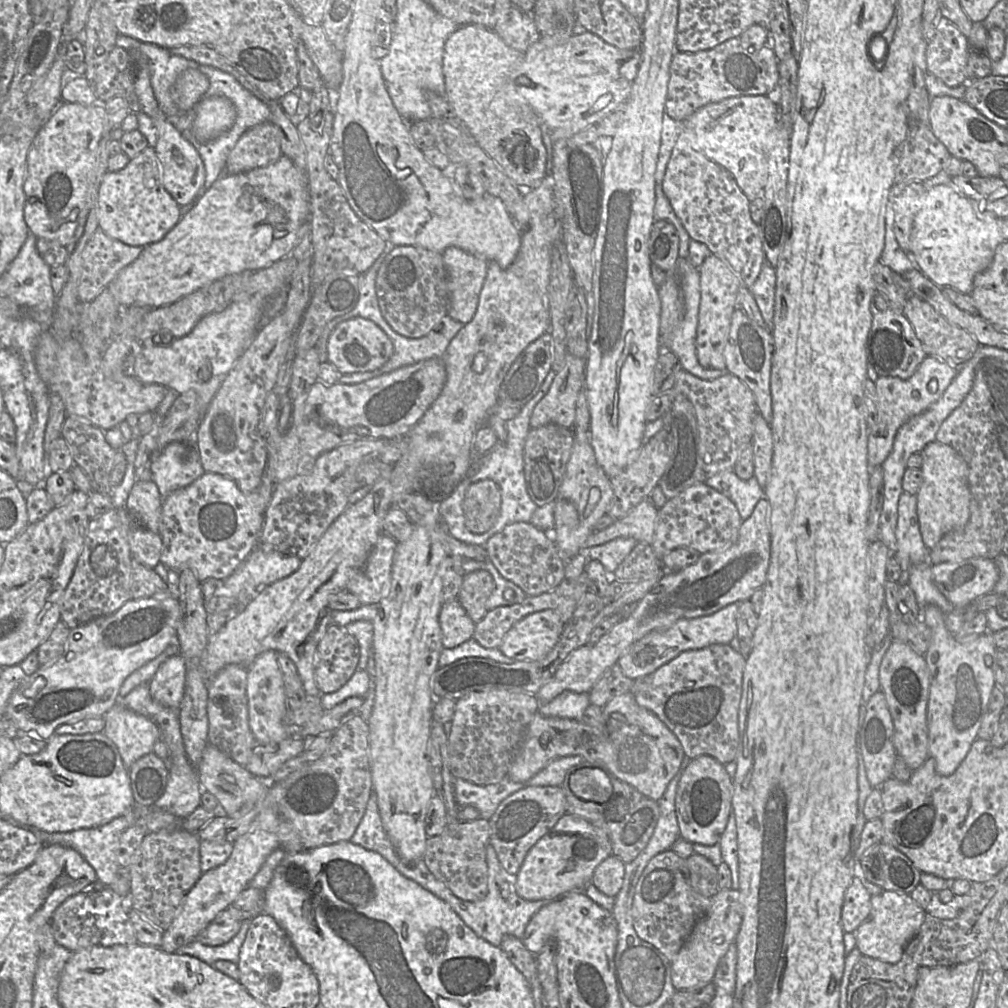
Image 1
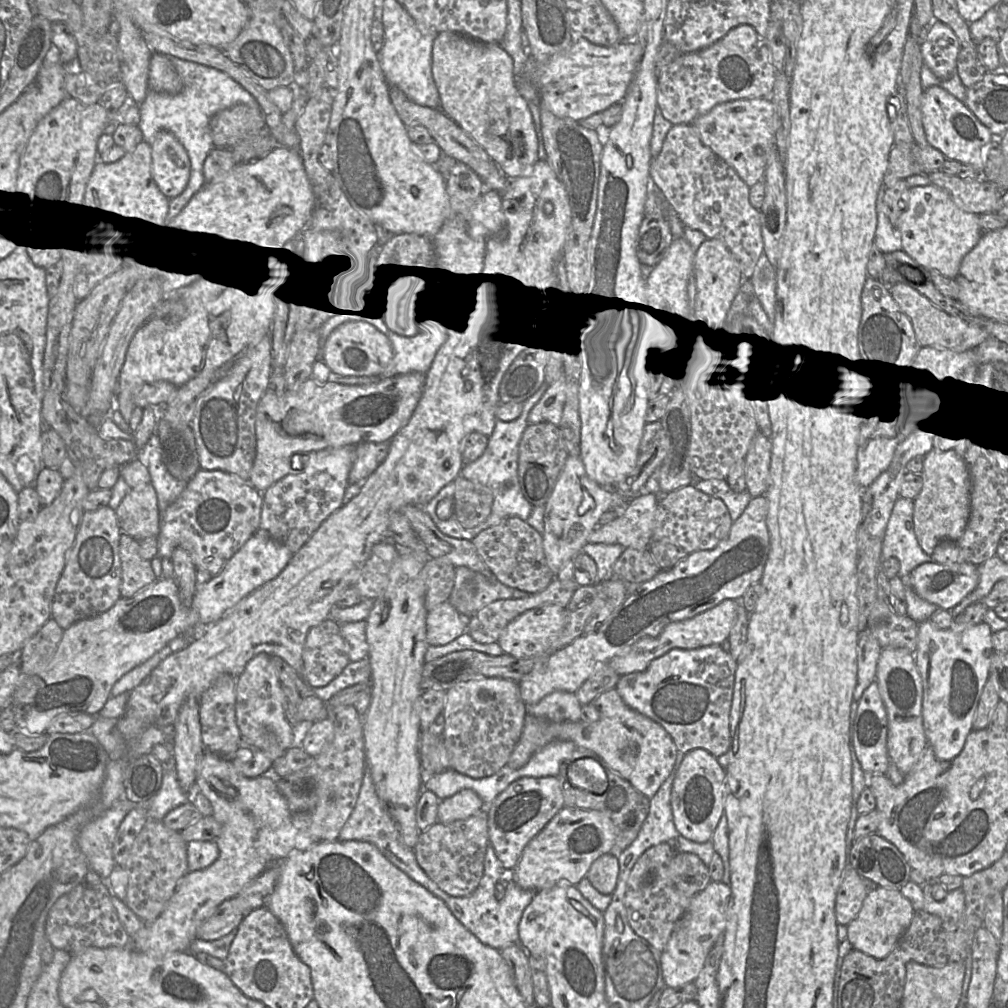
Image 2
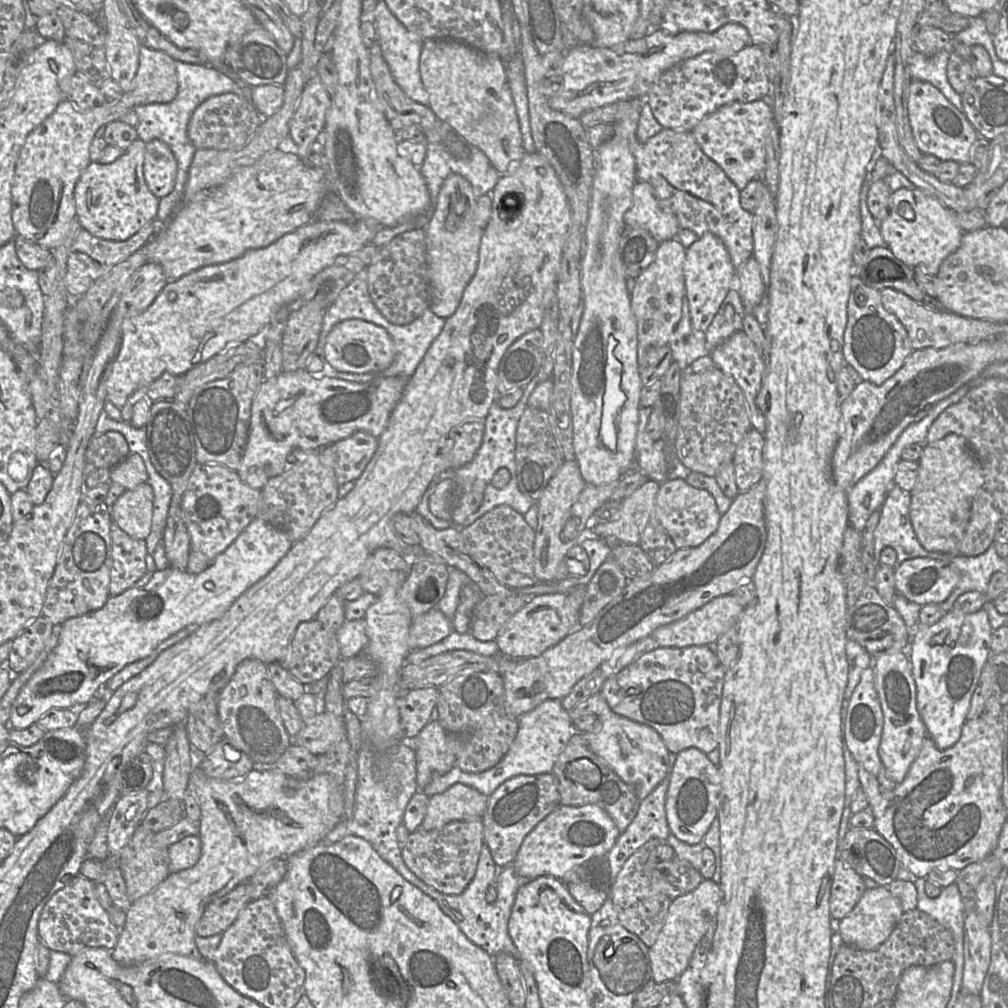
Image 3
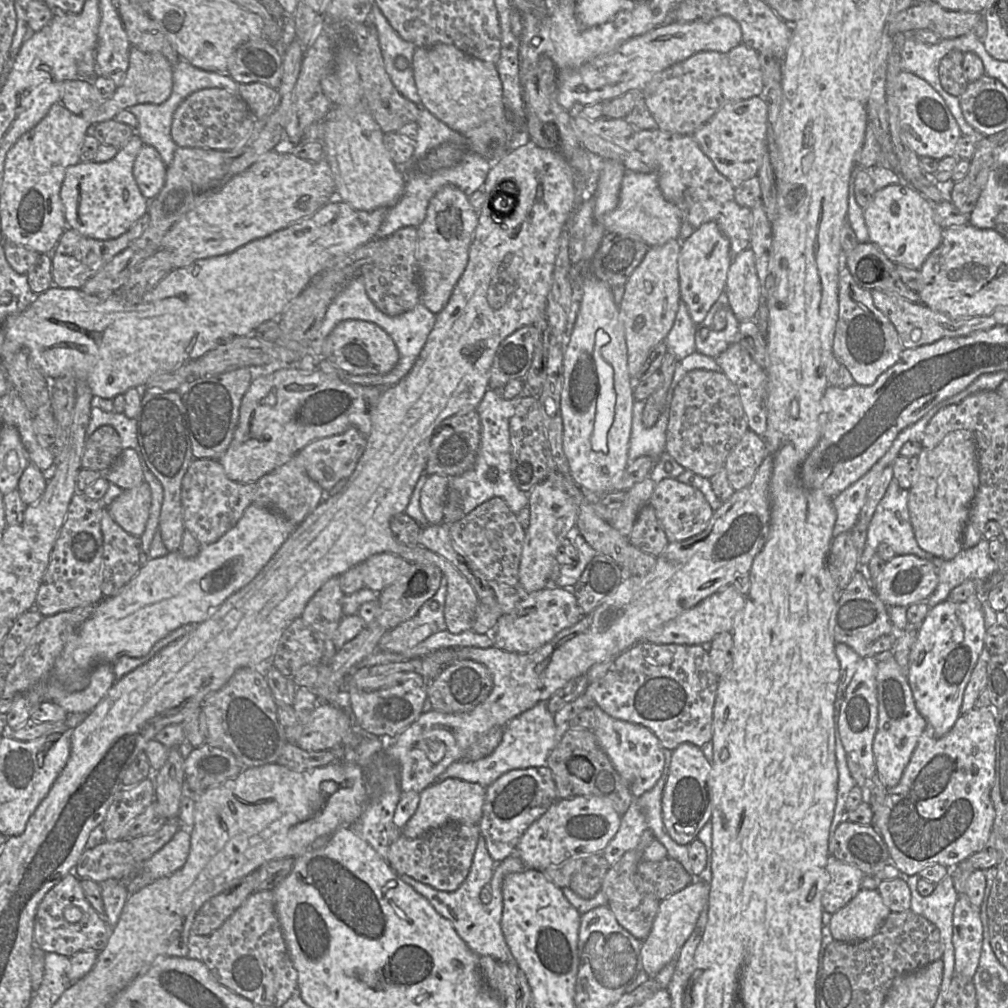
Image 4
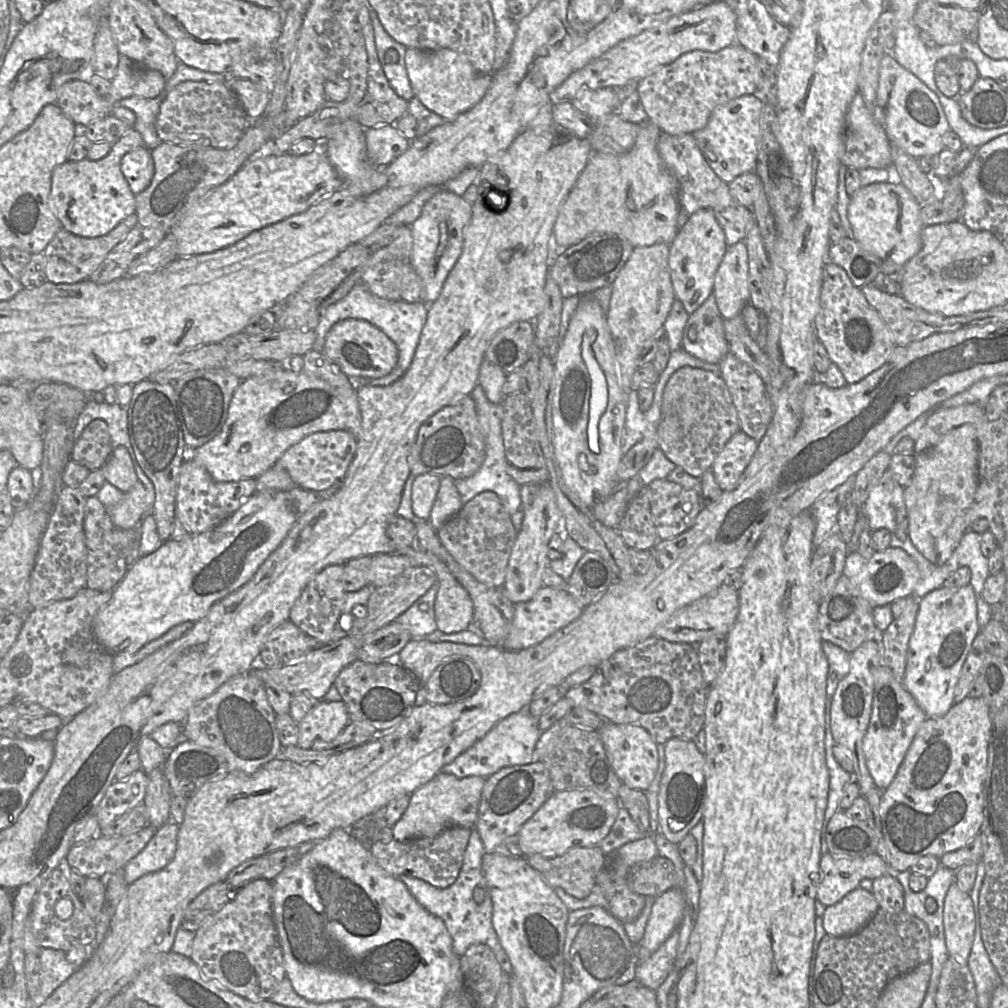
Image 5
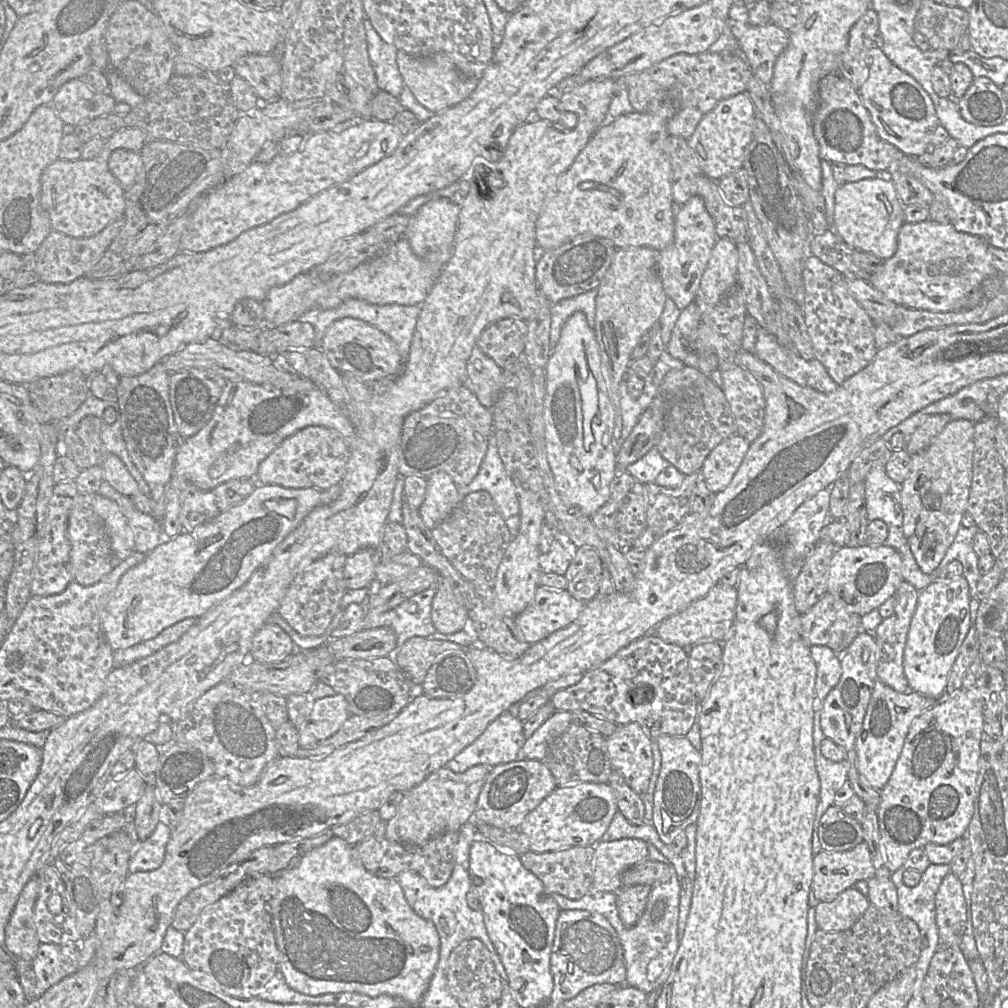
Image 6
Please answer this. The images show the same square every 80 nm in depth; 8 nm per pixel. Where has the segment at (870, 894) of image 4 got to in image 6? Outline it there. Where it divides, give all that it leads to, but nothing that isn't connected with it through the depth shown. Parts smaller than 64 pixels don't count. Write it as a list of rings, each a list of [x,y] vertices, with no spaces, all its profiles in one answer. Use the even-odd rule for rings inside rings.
[[[854,887],[841,892],[830,902],[820,902],[815,907],[818,929],[840,932],[850,929],[870,906],[867,896]]]

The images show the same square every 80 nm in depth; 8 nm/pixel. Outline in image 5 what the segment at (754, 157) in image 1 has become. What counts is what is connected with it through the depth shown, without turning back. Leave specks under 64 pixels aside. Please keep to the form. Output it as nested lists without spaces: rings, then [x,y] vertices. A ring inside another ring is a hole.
[[[743,95],[717,106],[707,124],[692,135],[712,171],[730,183],[742,174],[754,171],[760,141],[760,117],[764,103],[755,95]]]

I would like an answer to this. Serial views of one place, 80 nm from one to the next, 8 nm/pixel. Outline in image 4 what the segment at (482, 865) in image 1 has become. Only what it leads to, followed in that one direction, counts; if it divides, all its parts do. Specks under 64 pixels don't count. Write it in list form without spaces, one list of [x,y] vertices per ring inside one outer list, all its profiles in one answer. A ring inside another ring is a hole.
[[[448,823],[419,838],[401,836],[390,845],[386,861],[398,875],[407,875],[440,891],[455,891],[469,873],[480,836],[478,824]]]

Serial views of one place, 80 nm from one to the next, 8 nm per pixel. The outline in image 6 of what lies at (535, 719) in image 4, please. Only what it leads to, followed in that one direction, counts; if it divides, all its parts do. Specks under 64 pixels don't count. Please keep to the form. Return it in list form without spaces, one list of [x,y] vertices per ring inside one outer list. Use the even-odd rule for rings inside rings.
[[[516,706],[491,722],[485,731],[464,748],[446,767],[455,773],[462,773],[478,764],[495,767],[518,760],[520,750],[526,741],[523,721],[515,714]]]

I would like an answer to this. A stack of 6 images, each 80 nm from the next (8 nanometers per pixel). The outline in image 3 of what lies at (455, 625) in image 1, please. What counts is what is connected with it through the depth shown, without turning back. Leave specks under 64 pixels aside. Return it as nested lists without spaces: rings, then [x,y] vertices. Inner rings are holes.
[[[435,607],[413,619],[408,644],[411,650],[431,646],[452,632],[454,630],[451,619]]]

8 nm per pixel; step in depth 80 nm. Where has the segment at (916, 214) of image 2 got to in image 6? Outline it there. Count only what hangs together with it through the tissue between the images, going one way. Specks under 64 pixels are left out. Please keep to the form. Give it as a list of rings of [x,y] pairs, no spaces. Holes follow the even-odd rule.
[[[883,176],[847,182],[836,190],[830,228],[850,247],[886,260],[896,252],[899,230],[906,223],[903,209],[904,204],[899,199],[894,183]]]

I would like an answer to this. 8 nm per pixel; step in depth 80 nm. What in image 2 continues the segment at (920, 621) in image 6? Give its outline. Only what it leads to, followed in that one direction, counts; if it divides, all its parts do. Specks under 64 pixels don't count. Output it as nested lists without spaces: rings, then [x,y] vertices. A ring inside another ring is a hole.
[[[930,619],[919,626],[916,663],[922,678],[922,716],[929,746],[939,760],[950,761],[962,751],[977,713],[995,652],[988,623],[941,628]]]

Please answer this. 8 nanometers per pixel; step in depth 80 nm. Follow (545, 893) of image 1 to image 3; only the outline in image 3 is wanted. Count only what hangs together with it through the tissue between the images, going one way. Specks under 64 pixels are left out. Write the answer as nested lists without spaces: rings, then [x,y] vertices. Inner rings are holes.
[[[560,804],[526,835],[512,865],[519,876],[530,880],[544,875],[562,880],[566,873],[582,865],[589,859],[607,855],[615,844],[619,834],[615,822],[601,807],[593,804],[584,806]]]

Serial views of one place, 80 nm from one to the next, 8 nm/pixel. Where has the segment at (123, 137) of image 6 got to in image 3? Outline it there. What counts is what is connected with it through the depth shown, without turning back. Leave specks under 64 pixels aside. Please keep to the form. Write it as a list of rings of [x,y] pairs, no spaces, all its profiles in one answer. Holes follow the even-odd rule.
[[[137,138],[110,164],[92,162],[82,172],[74,189],[76,221],[92,235],[114,241],[130,238],[157,218],[159,198],[148,188],[143,163],[146,143]]]

